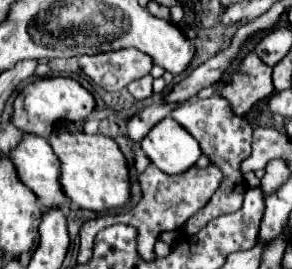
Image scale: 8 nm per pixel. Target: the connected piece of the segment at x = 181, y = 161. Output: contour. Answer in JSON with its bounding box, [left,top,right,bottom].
[141,116,201,174]

